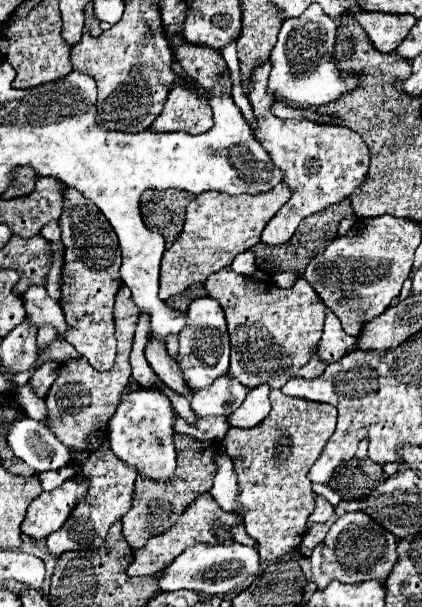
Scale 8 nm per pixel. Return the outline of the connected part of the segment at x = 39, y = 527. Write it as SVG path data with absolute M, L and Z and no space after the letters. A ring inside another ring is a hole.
M66 480L52 492L42 492L36 496L22 522L22 532L30 538L46 538L48 534L56 532L60 524L66 522L74 504L86 496L86 482L84 480Z

